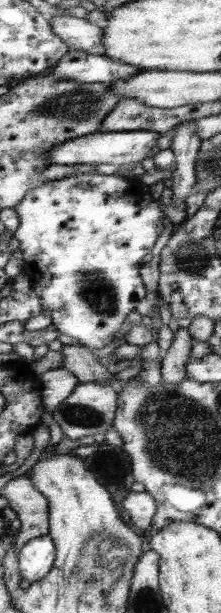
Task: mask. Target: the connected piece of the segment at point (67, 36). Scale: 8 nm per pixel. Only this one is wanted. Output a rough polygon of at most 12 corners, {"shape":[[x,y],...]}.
{"shape":[[53,16],[69,48],[104,54],[104,30],[87,19]]}

